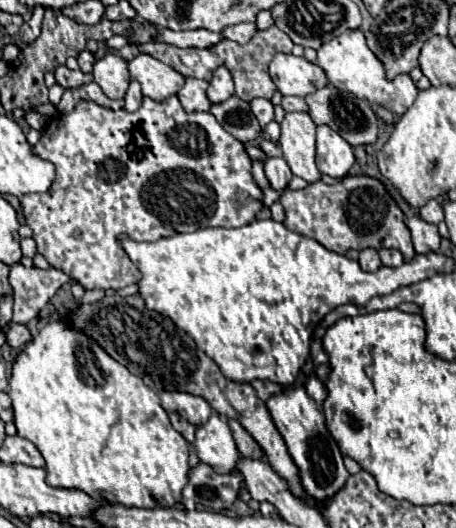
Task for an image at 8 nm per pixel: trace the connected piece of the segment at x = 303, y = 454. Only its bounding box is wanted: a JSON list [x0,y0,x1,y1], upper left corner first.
[268,385,350,501]

